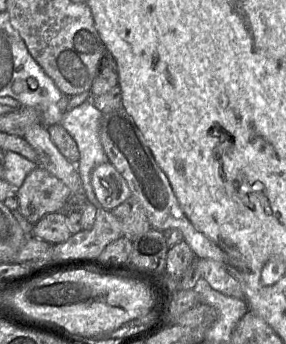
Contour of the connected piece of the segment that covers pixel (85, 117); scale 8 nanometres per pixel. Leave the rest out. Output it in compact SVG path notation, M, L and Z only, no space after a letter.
M90 96L84 103L66 110L60 122L78 146L79 159L75 165L86 199L96 208L102 207L94 194L91 173L98 165L108 162L100 140L101 119L102 112L93 105Z

